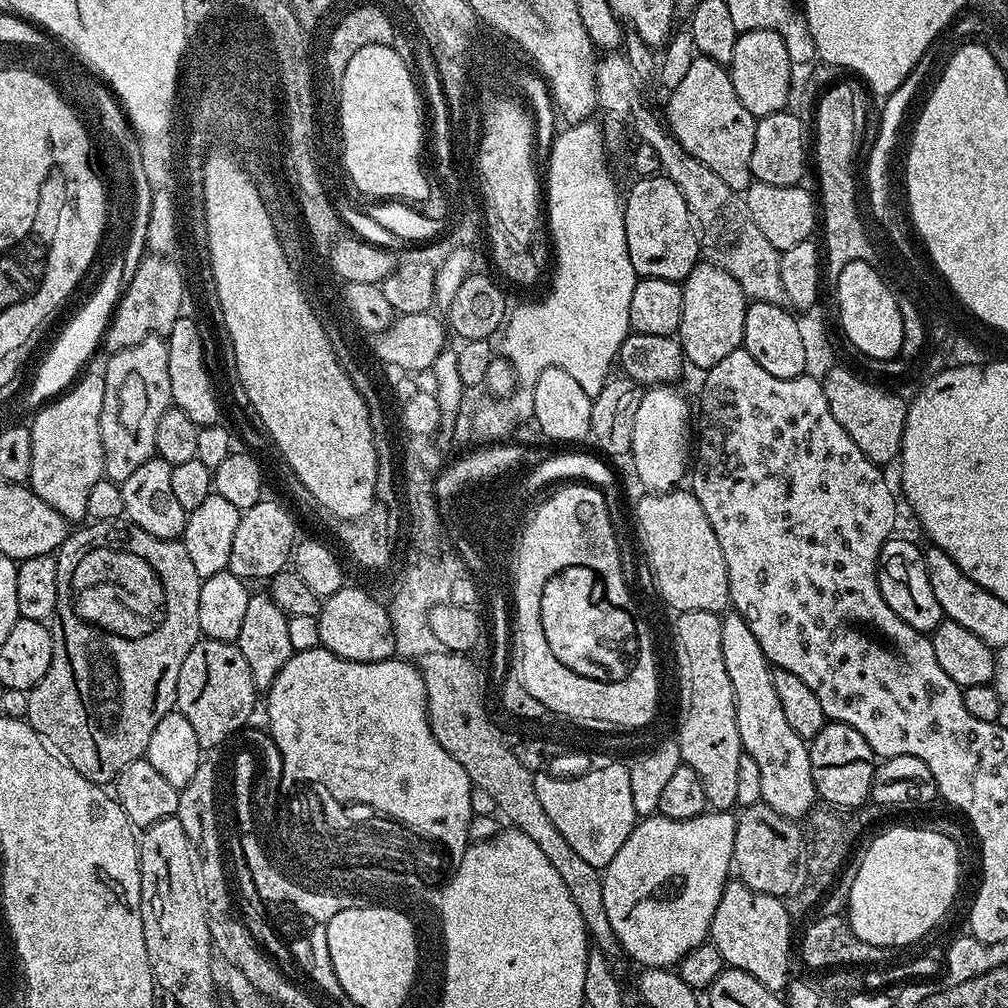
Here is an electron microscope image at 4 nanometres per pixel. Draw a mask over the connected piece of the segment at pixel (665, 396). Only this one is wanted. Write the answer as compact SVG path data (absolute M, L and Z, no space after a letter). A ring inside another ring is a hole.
M652 386L641 395L634 414L634 438L630 461L648 492L671 492L690 468L688 404L676 386Z

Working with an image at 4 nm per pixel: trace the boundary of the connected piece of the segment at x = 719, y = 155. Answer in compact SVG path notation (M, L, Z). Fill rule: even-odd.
M697 55L680 85L669 91L668 97L664 120L672 137L735 192L747 191L753 183L750 157L757 119L738 101L727 69L716 60Z

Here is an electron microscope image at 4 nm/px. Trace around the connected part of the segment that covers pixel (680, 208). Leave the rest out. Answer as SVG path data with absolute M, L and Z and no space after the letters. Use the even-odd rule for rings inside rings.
M657 174L646 176L635 181L637 184L629 190L623 201L624 225L626 226L626 246L630 254L630 262L634 266L637 277L662 278L682 282L690 274L690 270L701 259L700 247L694 238L694 230L690 222L690 214L686 210L686 198L670 182L667 176Z

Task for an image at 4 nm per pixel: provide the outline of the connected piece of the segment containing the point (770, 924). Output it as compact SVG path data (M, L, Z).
M732 878L722 890L718 910L714 910L710 940L722 954L727 967L758 978L762 986L780 994L787 988L790 979L788 959L794 956L792 927L794 921L781 897L755 892L739 878Z

